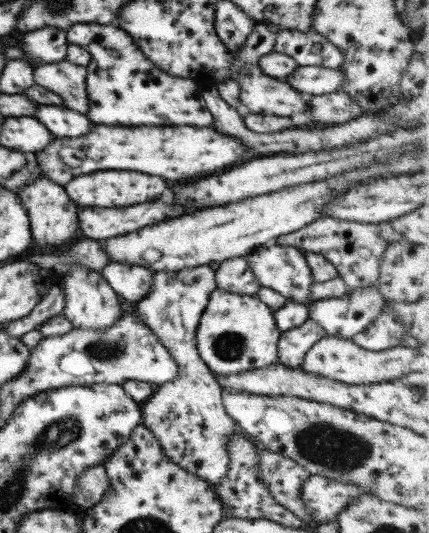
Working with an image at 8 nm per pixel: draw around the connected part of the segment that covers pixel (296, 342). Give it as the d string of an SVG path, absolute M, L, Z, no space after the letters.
M308 318L304 324L281 333L277 344L278 363L288 367L300 367L306 353L326 331L316 321Z

